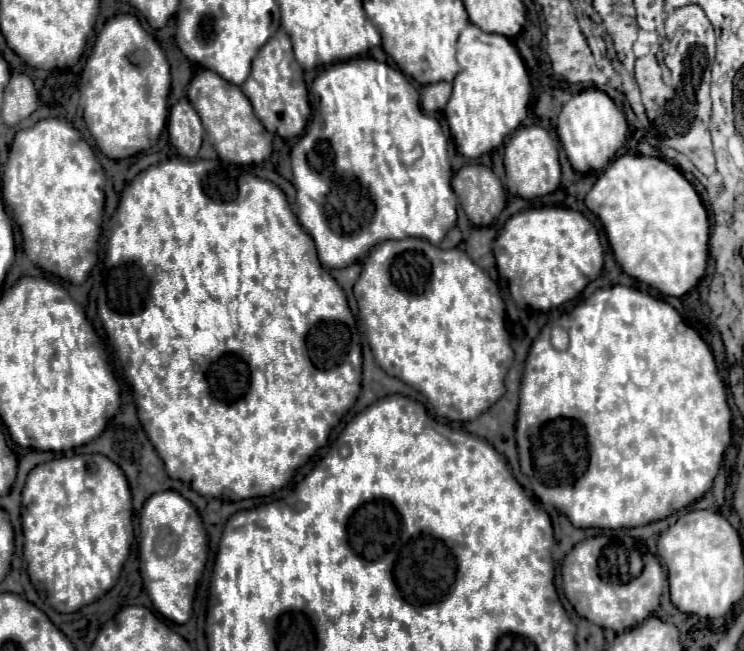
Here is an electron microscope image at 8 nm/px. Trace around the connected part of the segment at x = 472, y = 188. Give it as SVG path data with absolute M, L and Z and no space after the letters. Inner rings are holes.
M488 166L460 168L452 178L452 188L474 226L490 226L506 206L504 186Z

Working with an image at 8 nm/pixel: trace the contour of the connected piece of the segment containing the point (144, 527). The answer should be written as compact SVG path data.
M176 490L152 494L140 516L140 574L154 608L168 620L184 624L192 614L198 580L208 558L208 536L196 508Z

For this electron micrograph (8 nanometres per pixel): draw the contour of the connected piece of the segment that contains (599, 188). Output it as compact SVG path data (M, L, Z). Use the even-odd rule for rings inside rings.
M648 156L616 158L586 194L586 206L605 228L622 270L664 296L684 296L704 276L708 214L692 184L668 162Z

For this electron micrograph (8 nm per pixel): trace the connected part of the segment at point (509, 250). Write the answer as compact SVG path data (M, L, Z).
M564 206L528 208L514 214L494 242L499 279L508 280L512 300L533 311L548 312L576 298L603 269L599 231L580 212Z

